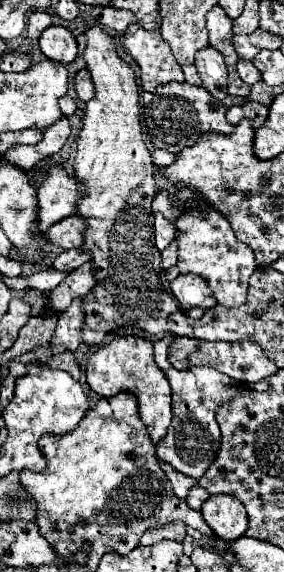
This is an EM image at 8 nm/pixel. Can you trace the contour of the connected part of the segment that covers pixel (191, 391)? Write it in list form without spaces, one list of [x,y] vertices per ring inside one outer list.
[[[165,334],[161,340],[155,342],[155,362],[161,366],[161,370],[167,374],[169,384],[171,384],[171,394],[173,394],[173,420],[167,430],[167,434],[159,440],[157,458],[171,464],[175,470],[191,476],[191,478],[201,478],[207,468],[215,462],[221,446],[221,430],[215,420],[215,410],[217,406],[229,402],[235,392],[231,392],[229,378],[221,374],[215,368],[209,366],[195,366],[187,370],[177,370],[169,362],[169,346],[175,342],[175,334]]]

